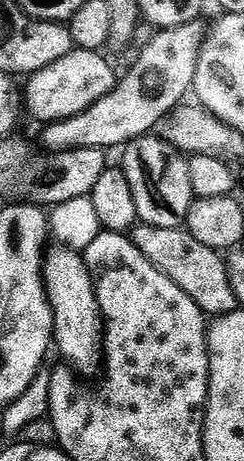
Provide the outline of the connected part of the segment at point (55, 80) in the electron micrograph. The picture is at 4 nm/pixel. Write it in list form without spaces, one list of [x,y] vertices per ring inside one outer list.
[[[76,47],[64,58],[33,74],[24,89],[24,105],[29,116],[31,113],[44,125],[54,124],[75,117],[110,94],[117,85],[118,73],[102,56],[101,52]]]

